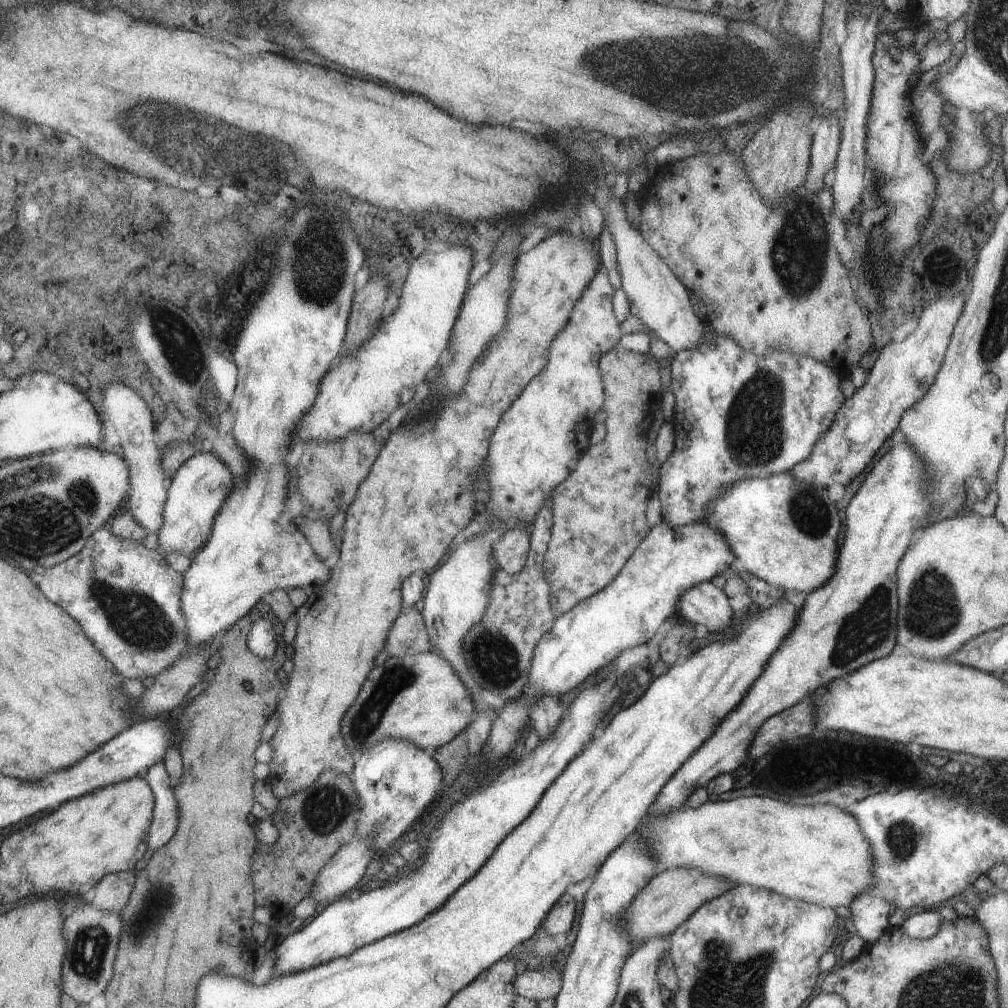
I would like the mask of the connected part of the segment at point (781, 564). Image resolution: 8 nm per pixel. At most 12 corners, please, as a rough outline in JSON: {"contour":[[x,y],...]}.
{"contour":[[741,479],[703,522],[753,576],[804,595],[835,572],[829,491]]}

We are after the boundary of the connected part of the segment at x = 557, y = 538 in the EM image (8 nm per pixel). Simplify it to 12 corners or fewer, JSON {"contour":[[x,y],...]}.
{"contour":[[600,356],[605,436],[553,487],[557,615],[609,584],[651,528],[645,432],[658,362]]}

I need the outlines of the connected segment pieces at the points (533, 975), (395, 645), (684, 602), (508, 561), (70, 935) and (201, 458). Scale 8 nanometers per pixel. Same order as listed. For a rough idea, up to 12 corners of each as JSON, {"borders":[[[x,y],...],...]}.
{"borders":[[[529,968],[514,978],[515,997],[554,998],[561,974]],[[403,606],[383,649],[391,657],[430,650],[424,620]],[[710,582],[679,597],[678,620],[707,632],[734,618],[728,599]],[[520,523],[493,543],[497,568],[510,575],[528,555],[531,523]],[[81,904],[62,922],[62,992],[83,1004],[112,977],[121,921]],[[213,453],[171,476],[151,546],[188,555],[209,538],[232,489]]]}

